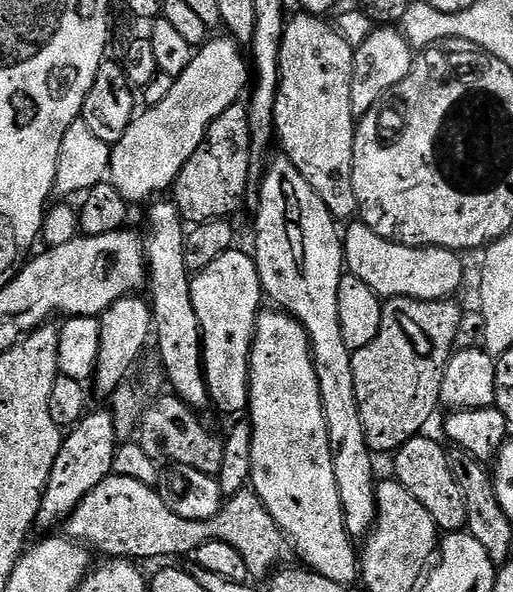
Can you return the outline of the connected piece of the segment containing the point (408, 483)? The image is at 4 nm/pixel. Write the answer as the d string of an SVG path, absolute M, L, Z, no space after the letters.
M428 434L412 436L401 448L397 448L394 453L396 459L396 472L394 478L426 510L430 510L430 518L434 518L437 529L441 533L463 532L467 526L466 497L462 494L462 487L455 481L454 474L450 470L448 452L436 440L431 440Z

